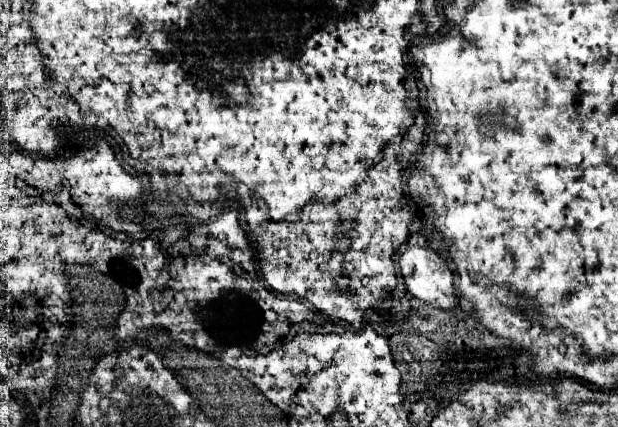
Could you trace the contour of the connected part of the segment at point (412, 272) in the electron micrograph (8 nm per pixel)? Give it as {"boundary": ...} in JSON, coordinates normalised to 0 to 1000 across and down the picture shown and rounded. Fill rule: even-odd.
{"boundary":[[[662,578],[646,611],[652,653],[672,696],[720,728],[739,714],[733,639],[704,588]]]}

